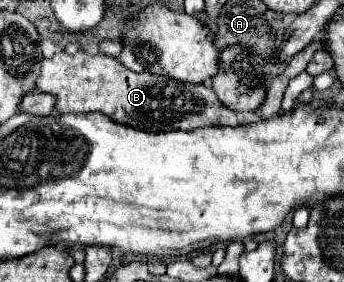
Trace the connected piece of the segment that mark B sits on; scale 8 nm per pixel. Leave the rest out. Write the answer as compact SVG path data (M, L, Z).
M65 51L57 53L53 59L41 61L41 77L37 79L37 89L43 93L53 93L57 97L57 111L59 113L89 113L89 111L103 111L117 123L133 125L137 129L145 127L149 131L193 131L197 127L207 125L237 125L237 113L229 111L207 85L191 85L181 83L175 79L165 79L161 75L151 73L135 73L127 69L119 59L109 55L87 55L85 51L77 51L75 55L67 55Z

